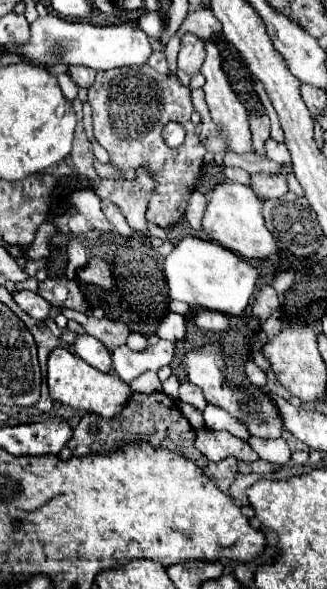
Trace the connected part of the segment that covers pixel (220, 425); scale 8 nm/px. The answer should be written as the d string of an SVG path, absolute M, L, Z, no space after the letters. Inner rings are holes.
M207 405L207 409L205 409L205 427L215 431L229 431L245 441L250 436L244 425L227 413L227 411L223 411L223 409L215 407L215 405Z

